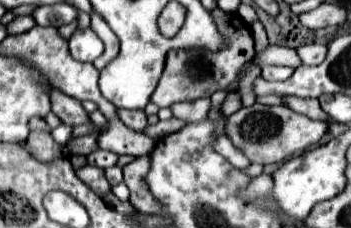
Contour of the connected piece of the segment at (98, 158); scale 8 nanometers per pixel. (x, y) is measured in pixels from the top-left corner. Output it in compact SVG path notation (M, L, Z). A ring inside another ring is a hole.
M97 149L87 156L87 163L105 169L105 167L111 167L111 165L117 163L117 155L109 153L109 151L103 151L103 149Z

